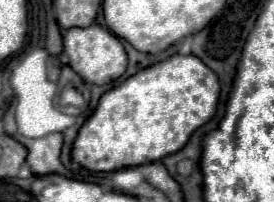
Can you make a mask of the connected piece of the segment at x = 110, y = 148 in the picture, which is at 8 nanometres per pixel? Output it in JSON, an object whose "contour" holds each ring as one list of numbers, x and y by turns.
{"contour":[[171,55,109,89,95,113,79,129,71,159,89,171,115,171,159,161,185,147,191,133,207,123,217,107,217,75,195,55]]}

